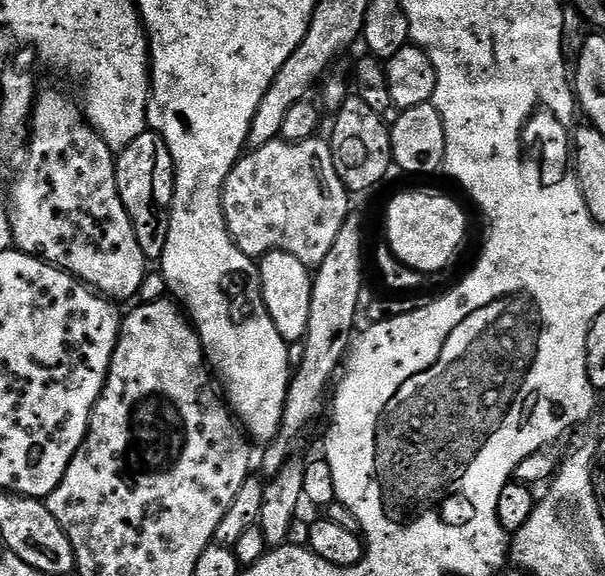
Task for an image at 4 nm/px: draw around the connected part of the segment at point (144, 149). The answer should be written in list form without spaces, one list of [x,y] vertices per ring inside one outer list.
[[[147,129],[132,141],[132,145],[117,152],[114,168],[120,201],[124,201],[124,209],[132,221],[144,257],[147,261],[161,260],[164,245],[168,245],[168,225],[174,200],[174,162],[172,153],[168,153],[168,145],[156,132]]]

